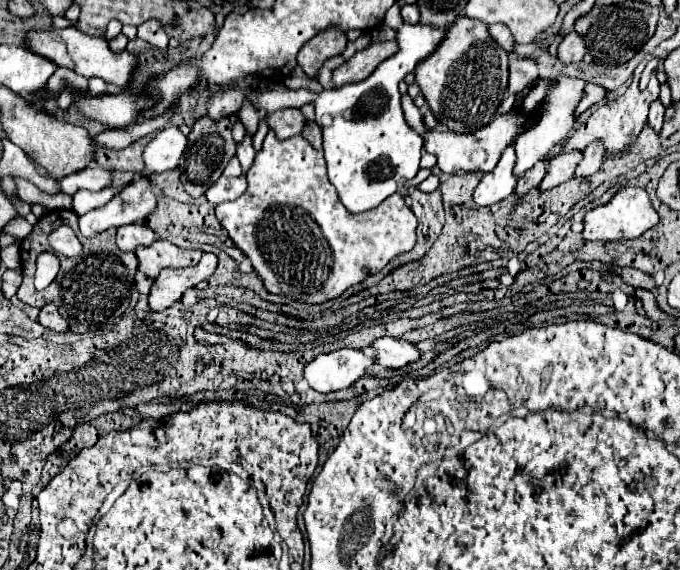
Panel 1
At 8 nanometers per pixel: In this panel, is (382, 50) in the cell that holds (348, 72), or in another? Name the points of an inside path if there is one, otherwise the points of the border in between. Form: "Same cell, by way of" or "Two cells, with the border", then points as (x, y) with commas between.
Same cell, by way of (365, 60)

